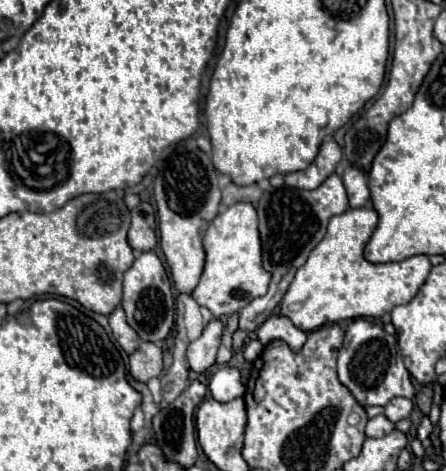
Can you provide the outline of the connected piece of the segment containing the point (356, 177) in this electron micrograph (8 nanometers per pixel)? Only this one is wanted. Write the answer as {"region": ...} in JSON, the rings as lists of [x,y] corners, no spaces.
{"region":[[[348,165],[344,175],[344,185],[346,185],[346,191],[348,191],[348,201],[350,201],[350,207],[364,207],[370,193],[368,193],[368,177],[362,169],[354,167],[354,165]]]}

